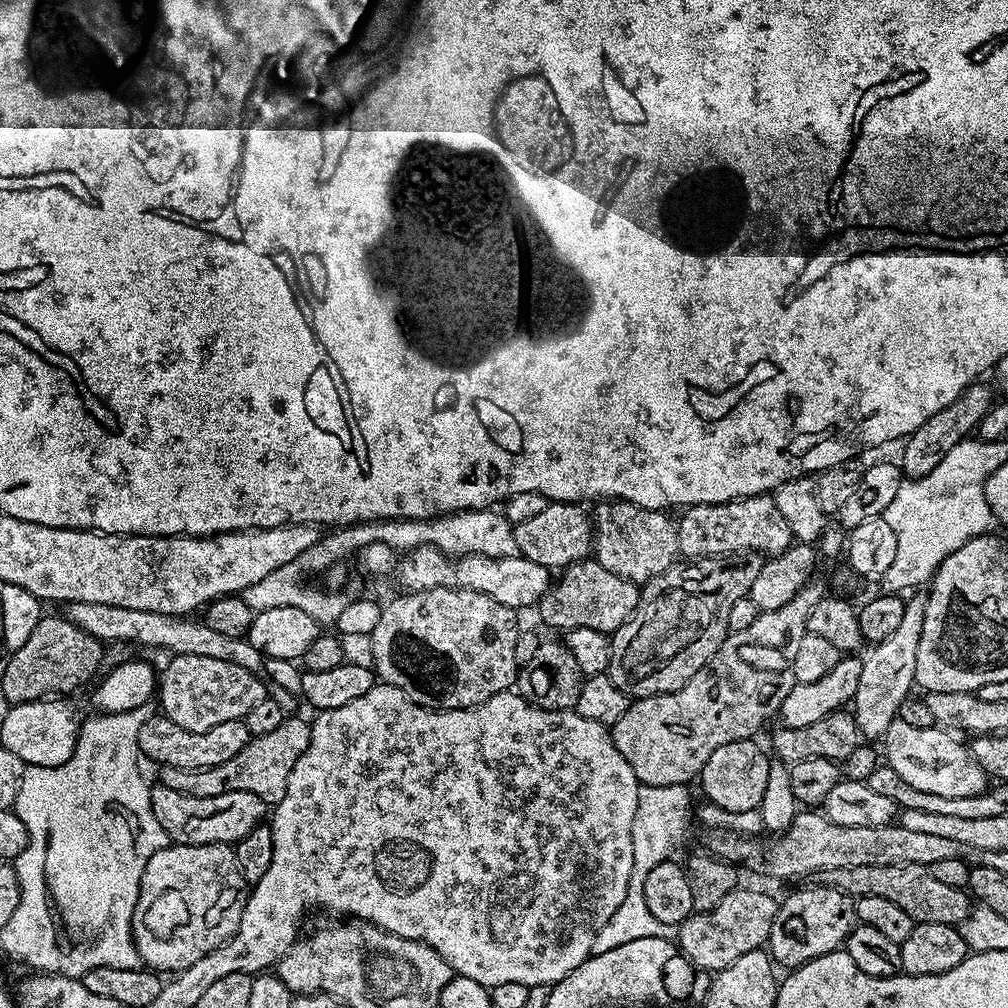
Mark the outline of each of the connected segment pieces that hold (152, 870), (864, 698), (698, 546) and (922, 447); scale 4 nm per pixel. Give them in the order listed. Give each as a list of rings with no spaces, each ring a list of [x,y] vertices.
[[[172,844],[158,850],[146,862],[140,893],[132,915],[132,941],[141,961],[157,973],[179,974],[198,958],[225,944],[238,930],[249,889],[238,870],[236,853],[226,844]]]
[[[909,595],[904,600],[902,622],[896,627],[894,634],[890,634],[890,638],[882,642],[872,644],[872,653],[862,659],[862,675],[854,701],[854,715],[860,727],[861,737],[883,737],[884,731],[901,715],[900,707],[903,706],[908,691],[913,691],[918,666],[918,638],[922,638],[924,601],[923,595]]]
[[[772,494],[747,496],[725,504],[693,504],[675,521],[679,555],[684,558],[726,556],[729,552],[759,552],[767,558],[782,554],[794,543],[792,527],[778,510]]]
[[[984,382],[969,384],[957,400],[938,410],[934,418],[926,418],[926,422],[922,422],[922,426],[918,426],[918,430],[914,430],[903,441],[904,453],[898,457],[898,463],[905,477],[928,476],[930,470],[934,470],[934,466],[938,466],[938,462],[942,462],[942,458],[946,458],[946,454],[954,450],[954,446],[958,446],[958,442],[969,439],[979,429],[980,420],[991,410],[994,403],[993,389],[989,388]]]

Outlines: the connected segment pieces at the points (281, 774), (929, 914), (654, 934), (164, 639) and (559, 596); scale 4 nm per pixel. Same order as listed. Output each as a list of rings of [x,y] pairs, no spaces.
[[[289,715],[273,730],[271,734],[254,736],[246,746],[242,746],[239,754],[234,754],[230,762],[222,762],[222,766],[186,770],[178,766],[159,769],[159,783],[170,790],[178,790],[182,794],[194,794],[198,798],[214,798],[214,794],[230,794],[234,790],[246,790],[250,794],[258,794],[264,803],[274,806],[286,794],[286,786],[290,782],[290,770],[294,770],[294,762],[306,754],[306,746],[310,746],[311,723],[306,719],[299,720],[299,715]]]
[[[927,864],[841,866],[838,870],[822,870],[818,873],[818,880],[823,887],[842,890],[853,898],[887,898],[901,910],[906,910],[906,914],[910,914],[910,918],[917,924],[938,922],[959,926],[974,907],[973,897],[965,889],[946,886],[940,879],[934,878],[931,867]]]
[[[641,784],[638,790],[638,806],[634,810],[634,870],[630,874],[630,886],[626,890],[626,898],[622,898],[622,906],[606,922],[607,928],[628,928],[628,936],[620,936],[620,941],[634,942],[634,938],[666,938],[675,941],[678,936],[677,925],[658,922],[654,914],[650,914],[650,906],[646,906],[644,897],[644,883],[646,874],[654,870],[661,862],[659,855],[652,856],[652,852],[664,852],[660,854],[672,854],[676,843],[684,836],[688,828],[688,819],[693,819],[694,804],[692,808],[692,796],[688,793],[688,784],[675,784],[674,786],[650,786]]]
[[[68,602],[63,608],[63,615],[68,621],[102,642],[133,640],[136,644],[165,648],[172,656],[201,655],[202,658],[218,658],[245,667],[250,674],[256,676],[260,676],[266,668],[266,657],[254,650],[254,646],[250,646],[245,637],[229,638],[226,634],[218,634],[196,618],[154,614],[150,610],[130,610],[126,606],[106,606],[106,602]]]
[[[595,558],[579,560],[563,569],[553,579],[546,594],[540,597],[540,620],[552,628],[585,628],[611,634],[635,614],[636,607],[642,603],[640,590],[641,585],[606,570]]]

